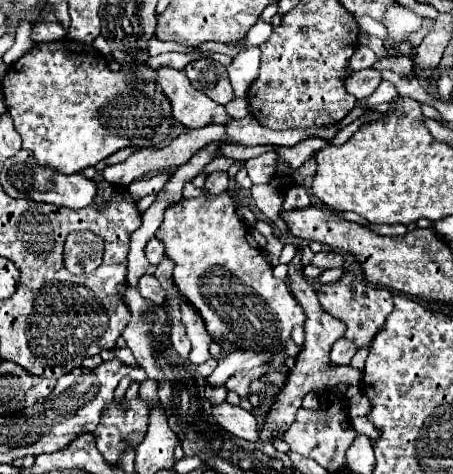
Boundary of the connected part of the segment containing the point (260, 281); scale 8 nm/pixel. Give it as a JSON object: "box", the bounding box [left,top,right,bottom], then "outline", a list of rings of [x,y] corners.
{"box":[156,193,304,401],"outline":[[[208,193],[168,207],[156,231],[156,239],[164,243],[166,255],[172,257],[176,265],[174,281],[204,319],[210,337],[216,343],[228,341],[240,351],[272,355],[272,359],[264,363],[268,373],[264,373],[260,381],[274,385],[274,393],[266,393],[266,397],[276,401],[288,379],[284,345],[290,341],[292,329],[304,323],[304,311],[288,291],[288,285],[272,275],[264,251],[246,241],[246,233],[248,227],[238,219],[232,199],[226,193]]]}

